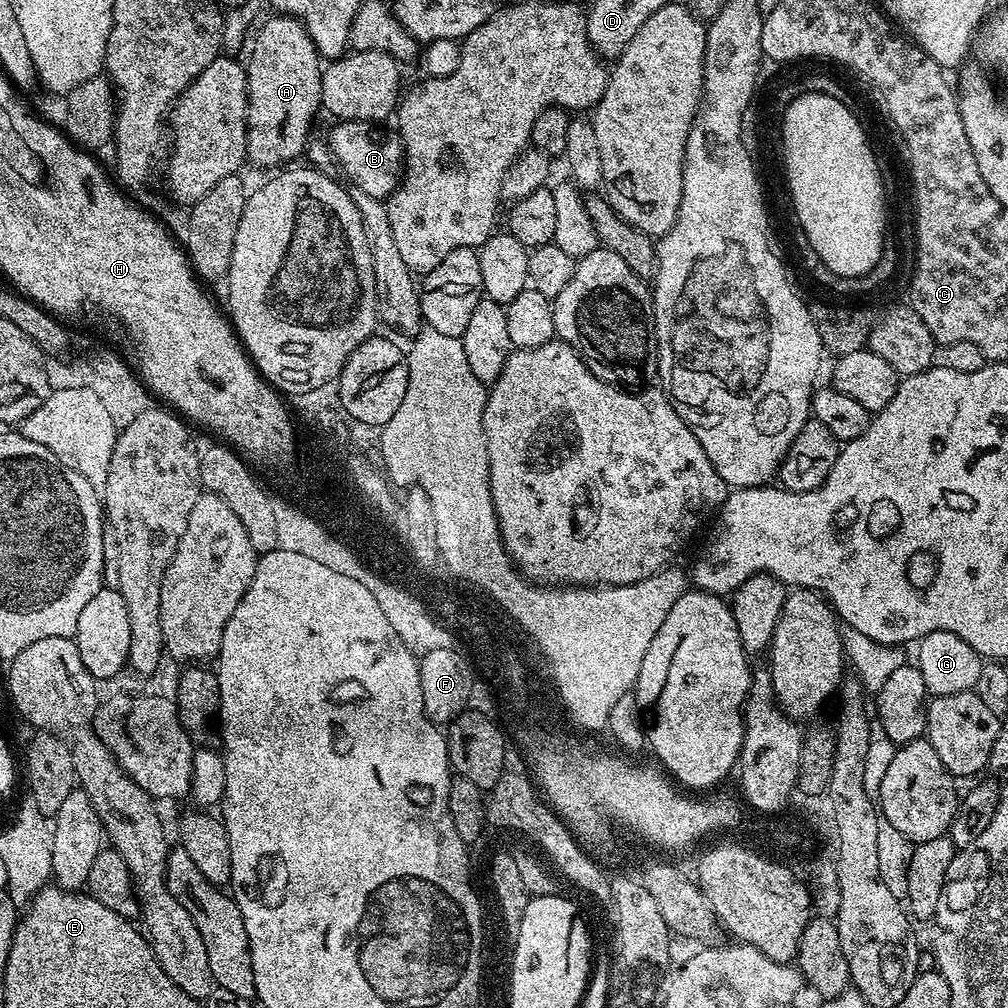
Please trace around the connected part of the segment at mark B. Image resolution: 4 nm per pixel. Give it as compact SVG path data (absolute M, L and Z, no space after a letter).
M341 120L333 125L326 143L335 167L348 175L347 183L352 188L361 188L370 198L387 201L402 179L404 146L399 135L379 132L376 129L379 127L370 120Z

